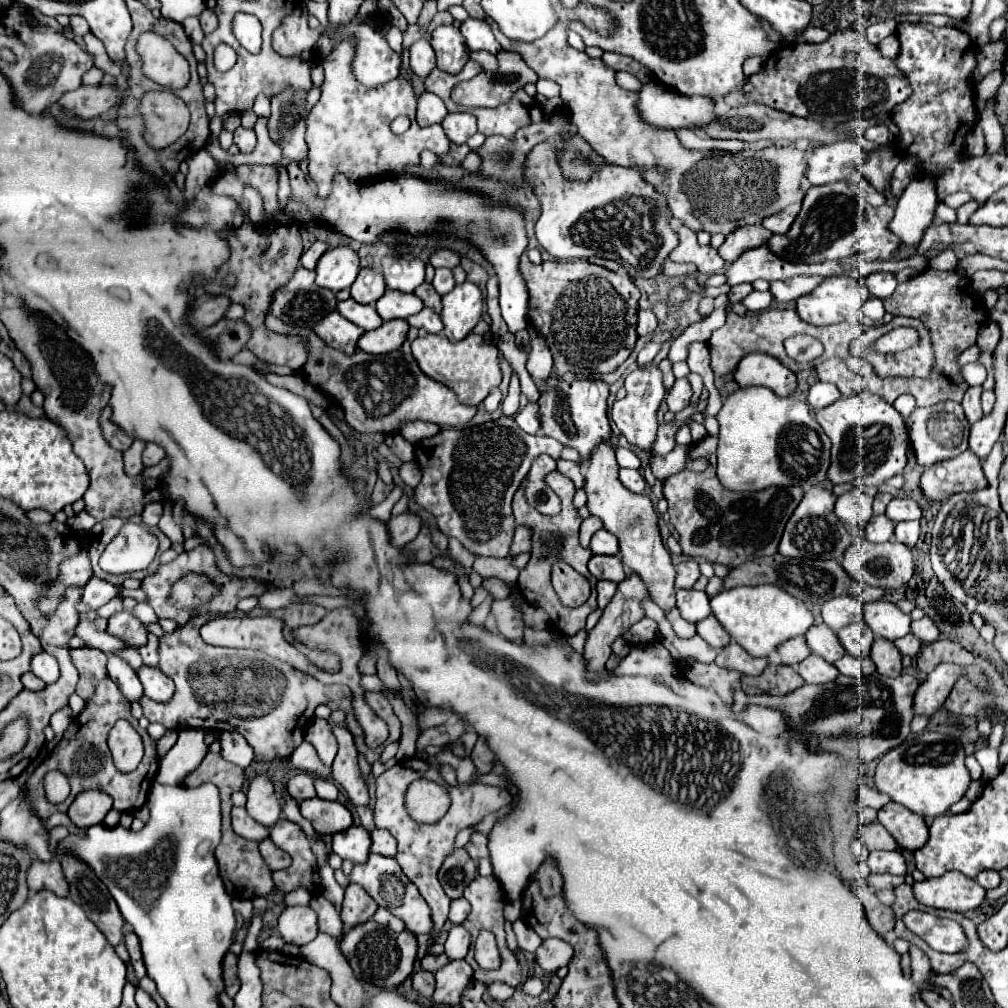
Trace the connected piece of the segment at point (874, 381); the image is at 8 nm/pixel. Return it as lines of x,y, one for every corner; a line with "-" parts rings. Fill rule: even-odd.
926,269
926,271
922,271
922,275
906,281
906,283
900,283
896,287
896,291
884,299
884,309
888,313
918,317
928,325
928,329
934,337
934,351
936,351
934,371
928,379
924,379
924,381
922,379
900,379
900,377
878,379
878,377
872,377
872,373
866,377
860,377
860,375
852,373
846,367
846,363
842,363
842,391
840,393
844,397
850,397
850,395
868,391
868,393
874,393
874,395
886,399
888,403
894,403
898,395
908,393
916,399
918,407
930,407
930,405
936,405
936,403
948,401
948,399
960,403
968,389
968,383
964,381
962,367
956,363
956,359
964,349
968,349
970,345
976,343
980,323
984,323
984,319
986,319
984,305
980,303
980,299
974,299
974,295
972,297
968,295
966,285
968,285
968,279
956,271

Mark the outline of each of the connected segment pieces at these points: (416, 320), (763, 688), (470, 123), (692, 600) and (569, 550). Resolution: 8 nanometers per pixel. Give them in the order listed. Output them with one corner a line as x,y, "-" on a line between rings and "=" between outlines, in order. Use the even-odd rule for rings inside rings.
424,307
420,313
408,317
406,321
410,323
410,327
416,327
424,333
440,333
444,329
444,325
440,321
440,315
434,313
432,309
428,309
428,307
=
768,665
758,677
742,675
742,689
748,695
766,693
766,695
786,695
802,687
802,677
790,665
=
448,113
442,121
442,127
452,143
462,145
470,135
476,133
476,117
472,113
=
680,589
676,593
676,607
680,611
680,617
684,617
690,623
698,623
712,613
708,595
696,589
=
552,471
552,473
548,473
548,475
544,477
546,485
554,490
555,493
558,493
560,499
562,499
562,511
560,511
560,515
548,517
548,515
542,515
542,513
538,513
536,509
532,509
532,507
528,505
526,497
524,497
524,487
526,487
527,480
528,476
522,481
522,485
520,485
520,489
516,491
514,501
512,501
512,509
514,509
516,523
524,523
524,525
530,525
530,527
534,529
532,557
530,557
528,565
520,571
518,587
520,587
520,593
522,593
522,597
524,597
526,601
530,601
530,603
542,607
542,609
550,615
550,619
552,619
552,621
550,621
550,623
552,623
552,629
556,629
556,631
560,631
560,633
572,637
572,635
576,635
580,629
586,627
586,617
596,609
596,581
592,579
592,575
590,575
590,571
588,571
588,567
586,567
588,559
590,559
594,553
592,553
590,549
582,547
580,541
578,541
578,527
580,527
580,523
582,523
582,517
580,517
580,513
576,511
576,507
572,505
576,487
574,487
572,479
568,479
566,475
562,475
562,473
558,473
558,471
-
560,559
564,559
566,563
570,563
578,573
582,573
584,577
588,577
590,583
592,583
592,595
590,595
590,599
588,599
584,605
580,605
580,609
568,609
566,605
562,605
560,599
558,599
558,595
556,595
554,589
552,589
550,569
552,569
552,563
556,563
556,561
560,561

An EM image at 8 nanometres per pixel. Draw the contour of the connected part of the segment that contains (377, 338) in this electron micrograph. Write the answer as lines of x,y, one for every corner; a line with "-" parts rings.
392,319
374,331
366,331
358,339
358,349
372,355
396,351
406,341
406,333
408,333
408,323
404,319

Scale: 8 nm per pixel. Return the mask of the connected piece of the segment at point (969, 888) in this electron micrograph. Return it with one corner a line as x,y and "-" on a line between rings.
944,873
936,879
924,879
922,883
914,883
914,897
928,907
950,909
958,913
966,913
968,909
980,907
986,891
970,877
962,873

